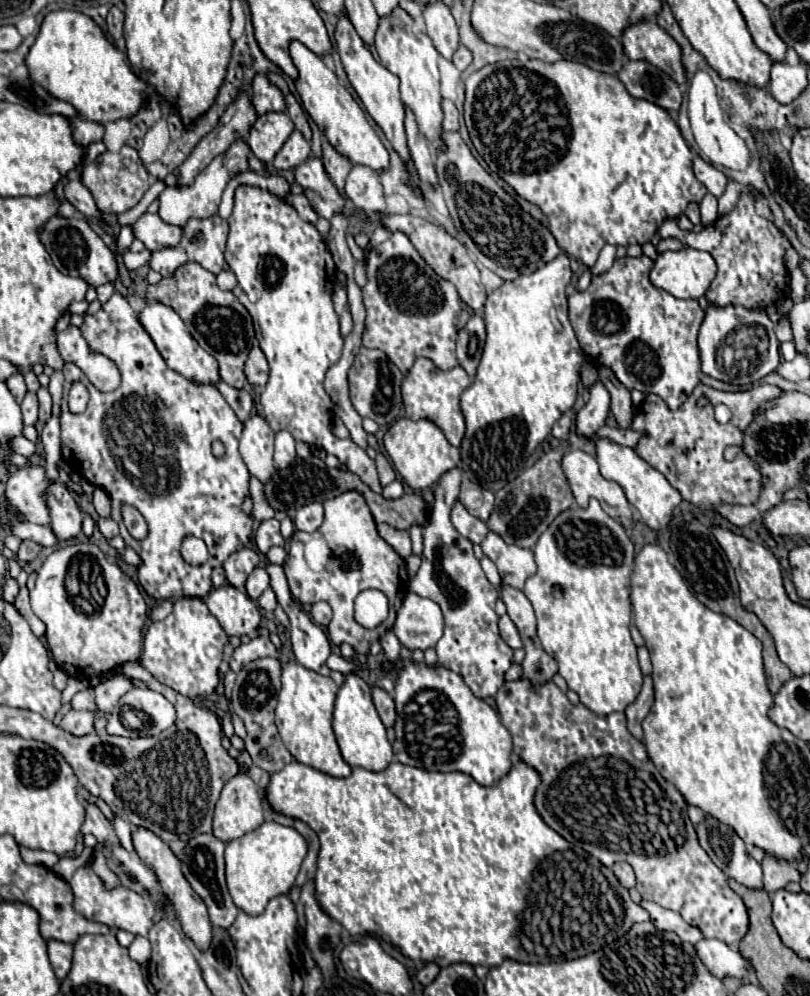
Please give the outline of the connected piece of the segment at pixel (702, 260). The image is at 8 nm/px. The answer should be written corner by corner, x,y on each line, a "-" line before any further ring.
680,248
676,252
668,250
662,252
650,272
650,280
656,288
662,288
670,292
676,298
700,298
708,290
710,282
716,276
716,262
714,258
704,252
704,250
694,250
694,248

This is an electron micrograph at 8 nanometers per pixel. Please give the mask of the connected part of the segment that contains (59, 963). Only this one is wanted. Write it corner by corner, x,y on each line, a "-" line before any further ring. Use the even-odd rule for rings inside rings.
48,940
48,956
58,980
64,980
72,966
72,944
60,940

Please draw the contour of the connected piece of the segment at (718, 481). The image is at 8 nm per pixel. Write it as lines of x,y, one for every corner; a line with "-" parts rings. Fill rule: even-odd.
698,384
696,390
678,410
670,410
660,396
648,394
644,402
638,406
638,414
632,422
632,430
640,428
644,432
640,444
636,446
636,452
652,468
662,472
666,480
676,490
680,490
682,498
692,504
698,504
702,508
714,508
720,502
754,504
760,492
760,472
752,466
752,462
748,462
748,456
744,452
738,452
738,456
732,462
728,462
724,458
724,450
726,446
742,446
742,432
744,426
752,422
752,414
766,400
780,396
780,392
780,388
768,384
758,384
750,390
740,392
722,392
706,384
-
702,394
710,398
710,404
698,408
696,400
-
720,402
726,404
732,412
728,424
718,424
714,418
714,406

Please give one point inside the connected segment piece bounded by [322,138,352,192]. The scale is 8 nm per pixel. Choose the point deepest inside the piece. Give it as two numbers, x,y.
337,165

